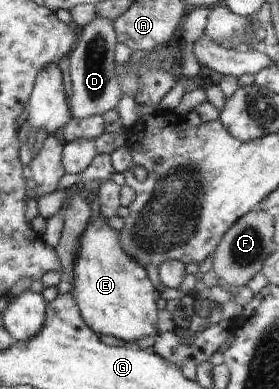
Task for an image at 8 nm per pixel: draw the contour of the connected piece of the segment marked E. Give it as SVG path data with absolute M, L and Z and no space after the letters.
M101 215L97 218L88 216L72 262L70 294L80 309L82 320L95 333L114 336L126 342L126 346L132 346L144 336L157 334L156 300L159 294L144 268L122 252L117 232L104 223L105 219Z

